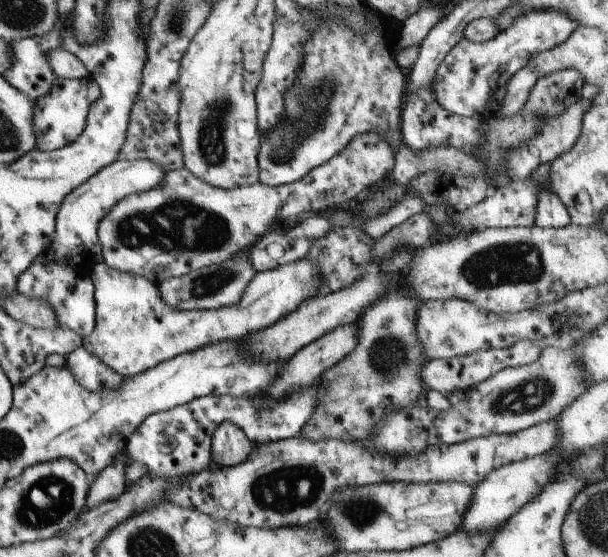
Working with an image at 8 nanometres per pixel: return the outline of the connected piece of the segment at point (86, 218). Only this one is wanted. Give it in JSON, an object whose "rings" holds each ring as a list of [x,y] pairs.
{"rings":[[[113,161],[98,173],[90,176],[83,184],[74,188],[59,205],[56,214],[54,232],[55,238],[50,242],[56,259],[65,259],[68,265],[88,272],[102,261],[100,246],[97,240],[97,225],[110,211],[110,208],[125,195],[139,194],[147,189],[155,188],[167,171],[157,167],[151,161]]]}

